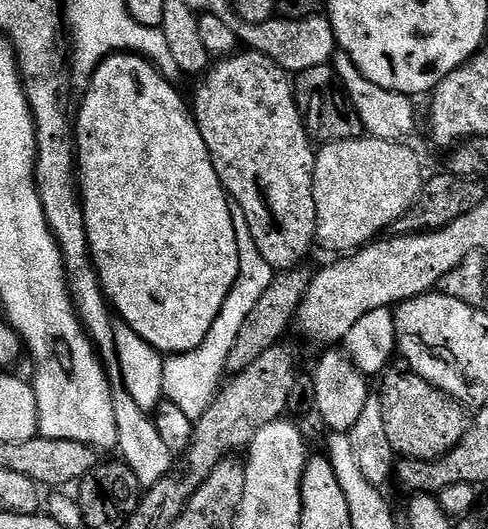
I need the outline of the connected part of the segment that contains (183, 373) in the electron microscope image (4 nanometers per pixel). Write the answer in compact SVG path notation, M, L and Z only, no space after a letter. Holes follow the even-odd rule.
M235 205L230 209L230 217L234 221L234 233L238 237L238 277L218 313L214 317L214 325L210 325L210 333L206 333L206 341L198 345L198 349L187 351L184 355L170 355L165 358L164 372L162 373L162 385L164 386L164 399L169 403L178 405L186 417L193 421L200 419L202 413L212 404L212 399L222 386L222 380L226 375L230 349L234 349L234 340L245 323L246 317L254 305L258 305L262 293L270 289L274 272L272 267L258 253L258 245L254 245L254 237L250 237L250 225L246 225L246 213ZM224 375L224 376L223 376ZM221 378L221 379L220 379Z

